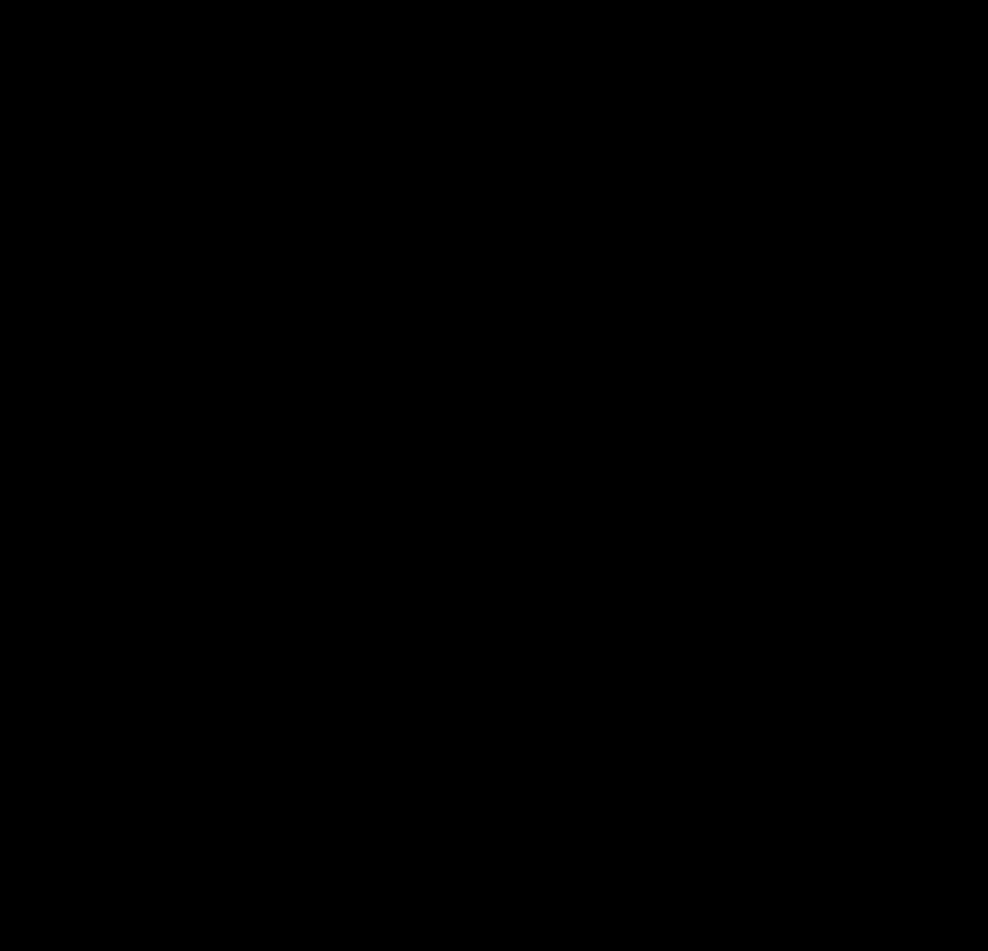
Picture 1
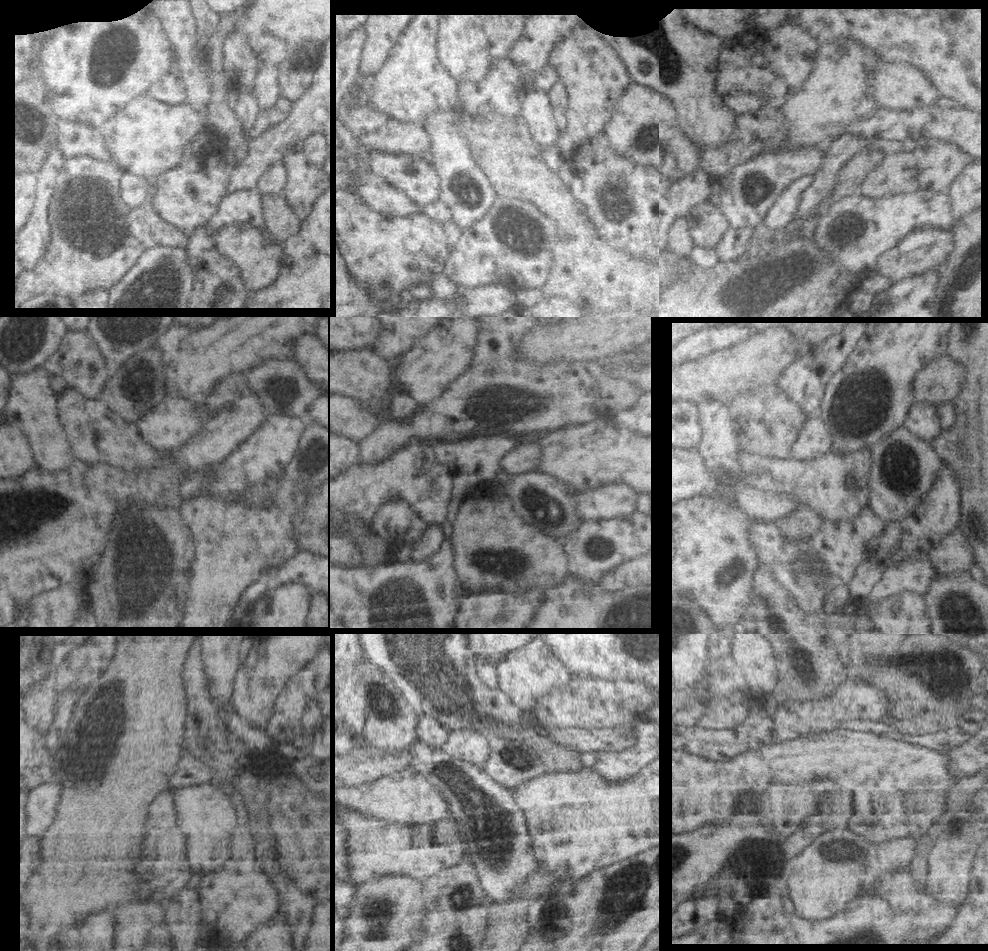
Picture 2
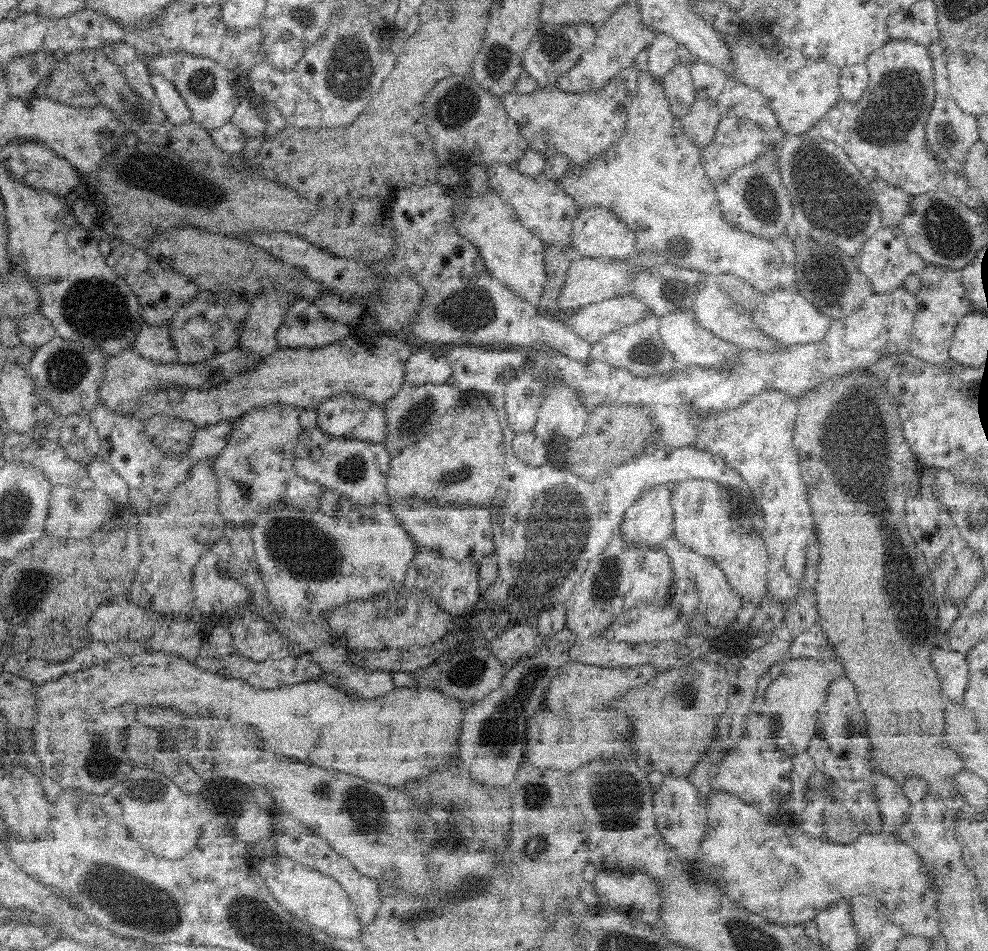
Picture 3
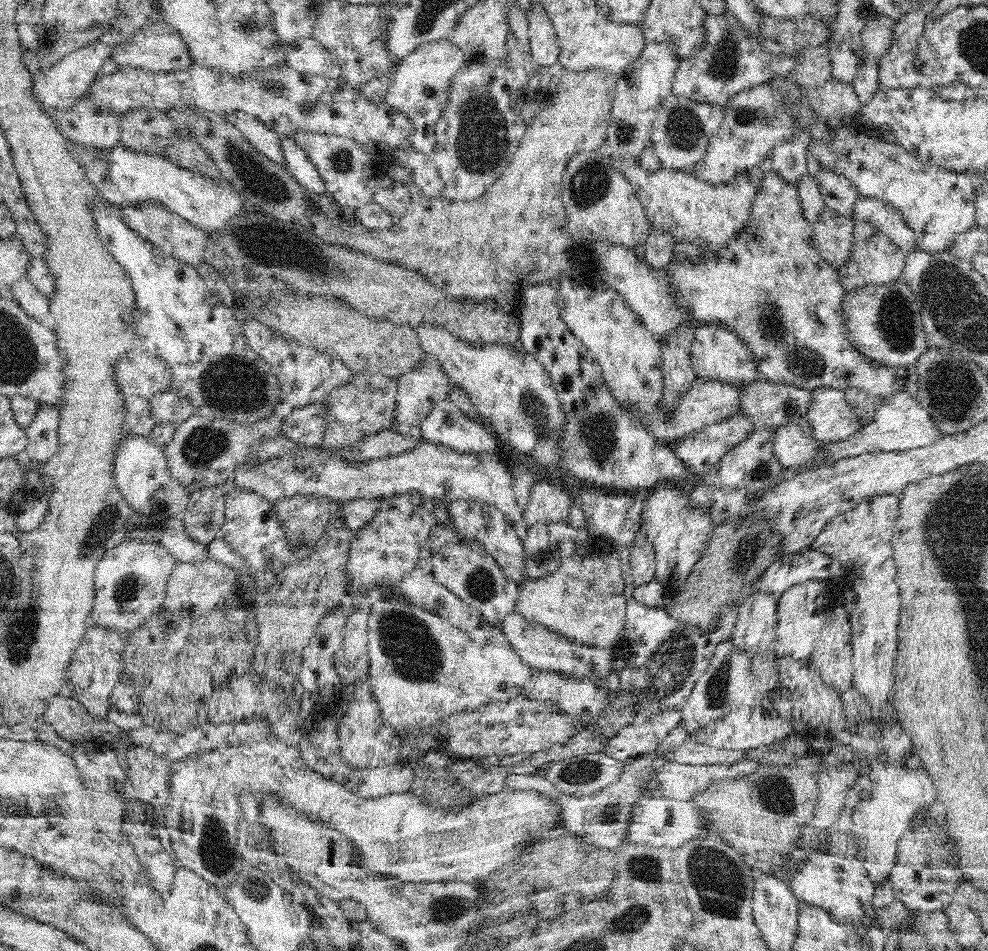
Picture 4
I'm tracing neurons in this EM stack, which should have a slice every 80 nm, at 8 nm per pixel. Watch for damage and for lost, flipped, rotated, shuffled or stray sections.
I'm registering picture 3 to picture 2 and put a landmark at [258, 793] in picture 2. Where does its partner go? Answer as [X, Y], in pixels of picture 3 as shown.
[740, 672]

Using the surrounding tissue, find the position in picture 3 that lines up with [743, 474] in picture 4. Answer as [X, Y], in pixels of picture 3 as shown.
[628, 350]

